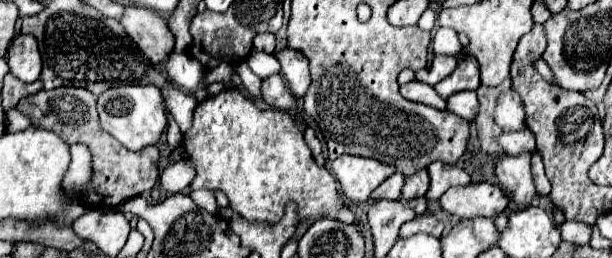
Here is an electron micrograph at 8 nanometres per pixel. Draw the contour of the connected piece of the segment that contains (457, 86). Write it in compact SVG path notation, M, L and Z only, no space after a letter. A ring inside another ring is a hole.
M462 56L458 60L456 70L450 76L446 76L442 82L438 82L434 88L446 100L448 96L462 90L478 90L478 86L480 86L478 60L474 56Z

